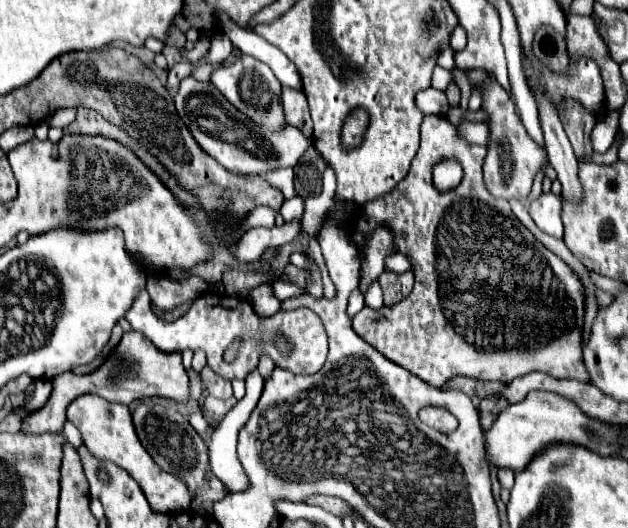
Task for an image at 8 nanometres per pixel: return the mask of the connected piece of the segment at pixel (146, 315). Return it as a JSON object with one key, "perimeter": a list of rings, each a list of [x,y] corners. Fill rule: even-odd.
{"perimeter":[[[140,289],[140,295],[136,295],[136,299],[134,299],[130,311],[124,315],[124,319],[130,323],[130,327],[134,331],[146,335],[164,353],[176,353],[176,351],[186,351],[186,349],[206,351],[208,365],[212,367],[212,371],[228,381],[244,379],[252,369],[256,369],[258,357],[262,353],[268,353],[278,367],[288,369],[298,375],[312,375],[314,371],[318,371],[324,365],[326,355],[328,355],[328,341],[326,341],[324,325],[314,315],[314,311],[304,309],[304,307],[298,311],[280,311],[272,317],[262,319],[256,315],[256,311],[252,309],[252,305],[248,301],[240,301],[236,297],[226,297],[226,295],[218,295],[218,293],[208,293],[208,295],[198,297],[192,303],[192,307],[188,309],[188,313],[182,315],[178,321],[166,323],[154,315],[148,291]],[[274,335],[282,335],[282,337],[290,339],[290,345],[292,345],[290,355],[282,353],[274,345]],[[234,341],[240,341],[238,353],[236,353],[234,361],[226,363],[224,351]]]}

